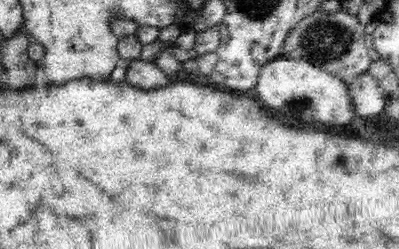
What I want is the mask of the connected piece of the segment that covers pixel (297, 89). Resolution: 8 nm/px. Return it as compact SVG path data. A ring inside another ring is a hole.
M279 56L262 65L254 92L262 104L278 110L277 118L282 124L294 128L316 128L316 124L344 126L356 116L352 99L348 95L348 84L303 59Z

